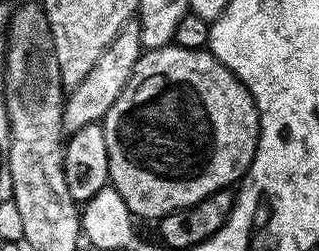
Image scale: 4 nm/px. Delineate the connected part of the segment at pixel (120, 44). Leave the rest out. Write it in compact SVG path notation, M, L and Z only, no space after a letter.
M132 21L124 25L121 33L113 37L109 49L101 53L97 65L85 73L85 81L77 85L77 89L67 91L63 101L63 130L70 133L77 129L85 129L85 125L90 123L102 123L104 117L113 109L113 101L121 97L121 89L129 81L133 69L137 65L139 56L143 54L145 48L141 41L141 29L138 22Z

